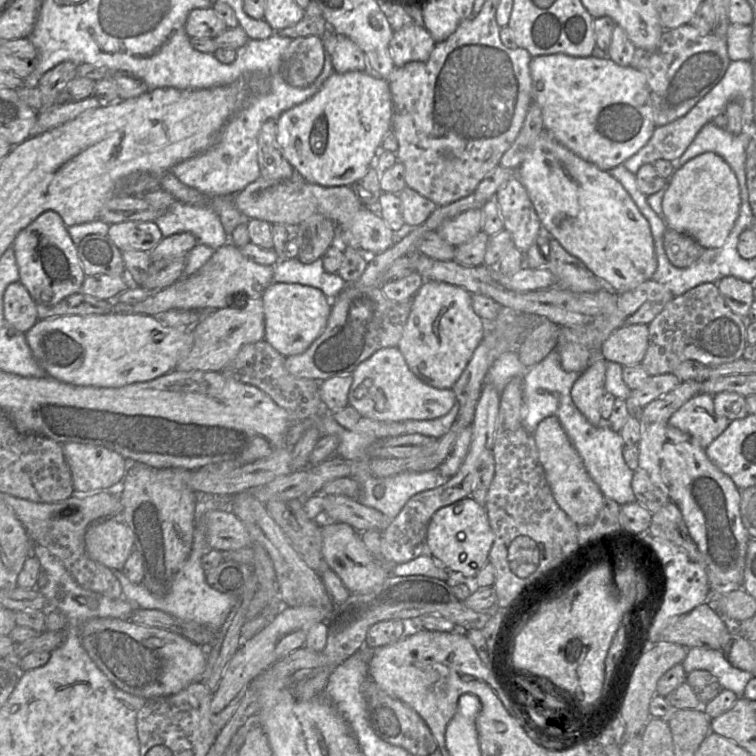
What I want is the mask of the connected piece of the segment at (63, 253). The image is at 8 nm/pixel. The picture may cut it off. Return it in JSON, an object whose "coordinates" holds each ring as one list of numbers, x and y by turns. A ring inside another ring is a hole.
{"coordinates":[[46,211,21,230,13,242,19,282,26,287,36,304,50,306,64,298,79,293,85,279,77,246,73,243,68,228,61,216]]}

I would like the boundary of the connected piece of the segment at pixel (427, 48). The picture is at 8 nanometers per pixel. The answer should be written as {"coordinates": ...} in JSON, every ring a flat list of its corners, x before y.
{"coordinates":[[406,26,394,31,390,54,395,67,403,67,410,62,426,62,435,45,435,40,425,27]]}

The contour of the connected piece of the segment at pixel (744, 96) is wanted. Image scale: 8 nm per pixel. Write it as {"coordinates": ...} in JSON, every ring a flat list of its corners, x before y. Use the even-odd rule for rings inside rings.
{"coordinates":[[750,60,730,61,729,66,720,80,686,115,675,121,656,127,649,141,623,164,633,174,647,163,654,164,658,159,675,162,686,151,704,125,711,122,717,115,725,112,726,106,731,101,736,101,742,109,742,127,753,131,753,106,754,106,754,74]]}

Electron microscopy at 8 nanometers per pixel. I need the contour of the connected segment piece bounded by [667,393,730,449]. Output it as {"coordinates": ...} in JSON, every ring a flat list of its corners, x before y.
{"coordinates":[[699,393,683,404,667,423,694,437,704,449,730,424,714,407,713,395]]}

